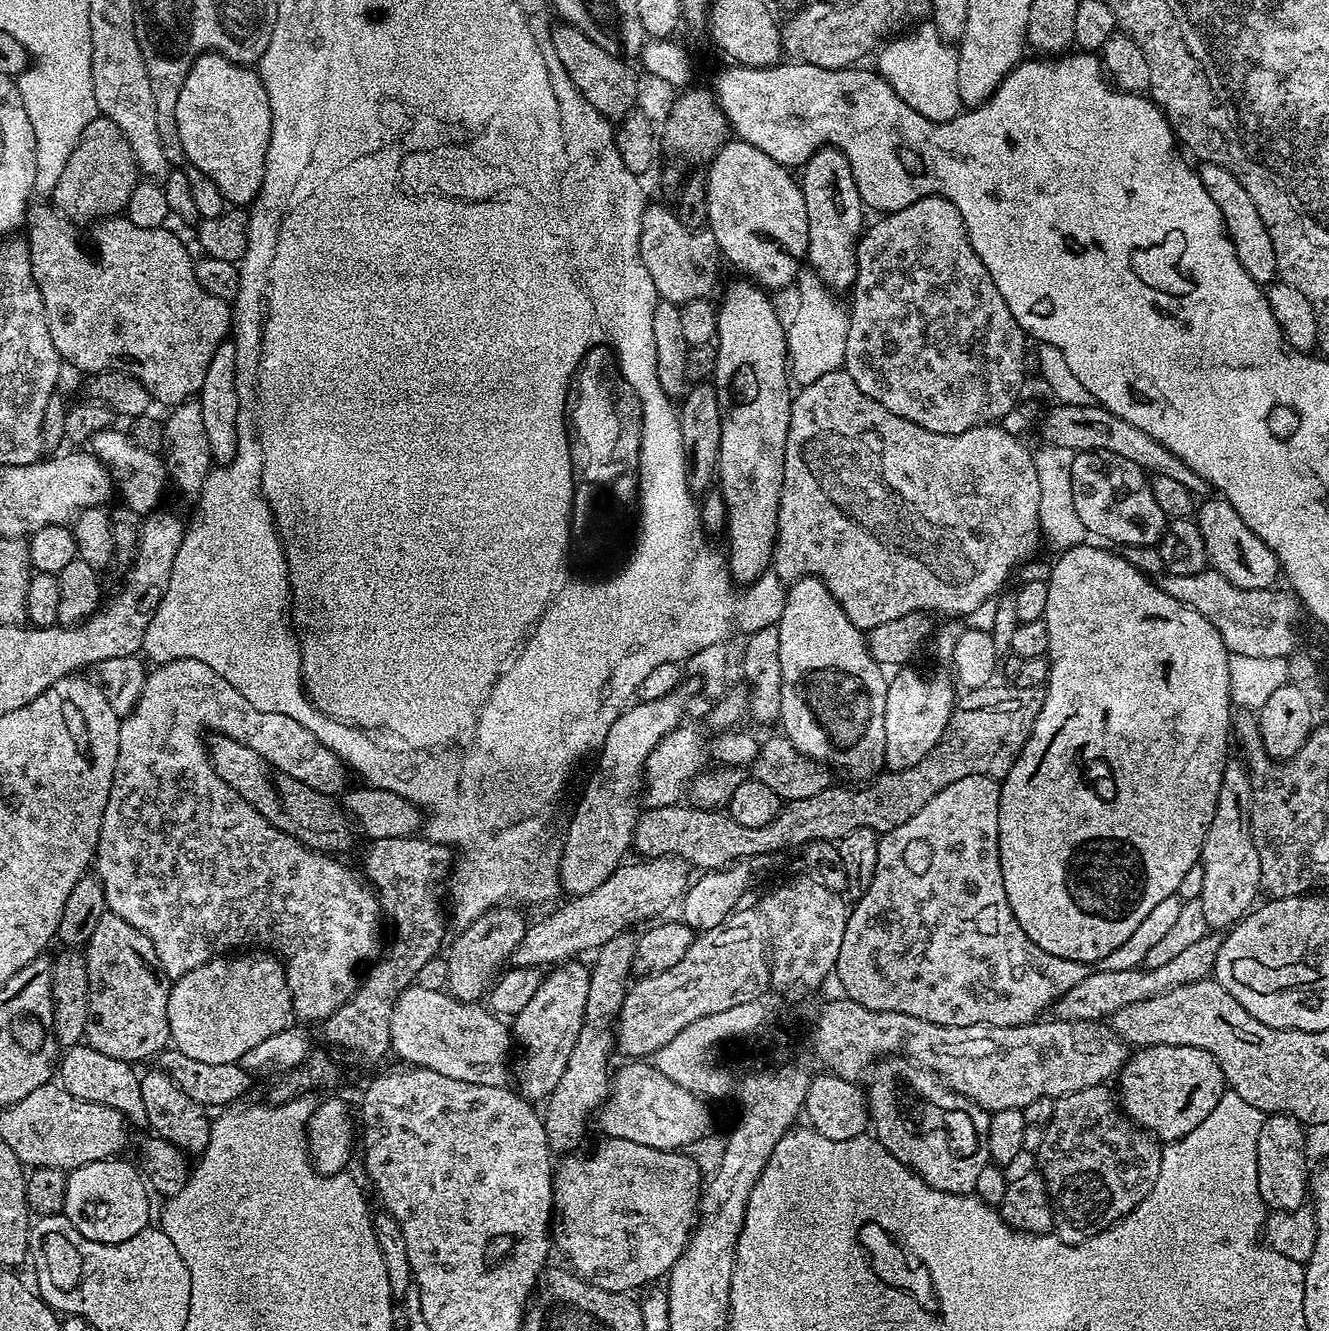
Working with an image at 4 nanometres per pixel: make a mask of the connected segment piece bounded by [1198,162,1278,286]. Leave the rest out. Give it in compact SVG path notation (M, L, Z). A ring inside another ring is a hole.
M1201 163L1198 175L1206 194L1214 198L1218 210L1224 219L1224 226L1228 229L1228 237L1232 239L1234 254L1238 254L1238 262L1242 262L1242 270L1250 274L1256 284L1267 286L1277 279L1276 259L1274 258L1274 242L1268 233L1268 227L1258 218L1258 210L1254 202L1250 202L1250 194L1242 186L1242 182L1229 168L1220 164Z

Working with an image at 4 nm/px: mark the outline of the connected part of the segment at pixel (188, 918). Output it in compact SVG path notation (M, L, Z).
M175 660L169 664L153 667L148 672L148 681L144 684L136 708L120 721L120 757L116 763L116 783L110 786L110 798L106 802L106 814L102 820L100 841L96 847L94 872L100 877L104 887L108 911L122 918L122 922L128 922L130 926L134 926L134 930L140 930L142 934L146 934L146 938L150 938L158 954L161 973L172 982L181 980L186 974L190 974L190 970L223 957L227 953L224 952L227 948L240 950L243 949L240 948L243 944L260 943L264 947L261 949L275 954L284 965L284 973L288 976L288 989L292 995L293 1013L297 1017L300 1015L304 1020L323 1022L347 1003L357 990L356 971L359 970L363 960L371 958L372 940L380 936L380 920L382 921L380 901L375 891L359 875L356 877L346 865L336 861L339 859L323 852L314 852L306 845L298 843L290 834L270 826L270 822L266 822L266 818L262 818L258 810L254 810L254 806L250 806L239 794L230 790L230 786L226 786L226 782L222 782L222 778L218 778L214 770L212 760L208 756L205 734L219 734L234 738L250 746L250 750L258 750L263 760L283 772L296 771L305 774L304 772L312 772L324 764L324 776L328 779L329 786L333 788L331 791L337 792L336 794L345 791L344 761L336 753L331 752L325 744L318 742L315 731L308 724L296 724L294 718L286 718L284 714L258 711L254 706L250 706L250 702L246 702L246 698L242 698L242 694L238 694L238 690L234 690L234 686L230 686L230 682L226 682L226 678L222 678L222 674L210 670L206 662Z

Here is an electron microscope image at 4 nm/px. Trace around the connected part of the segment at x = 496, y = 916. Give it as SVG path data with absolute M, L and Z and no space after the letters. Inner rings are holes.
M498 906L491 909L486 915L480 916L472 924L467 925L461 932L462 936L458 937L452 944L448 954L448 985L449 993L456 999L464 1003L477 1003L487 995L488 989L495 981L497 974L501 971L500 966L508 959L515 955L516 948L525 936L527 921L512 906Z

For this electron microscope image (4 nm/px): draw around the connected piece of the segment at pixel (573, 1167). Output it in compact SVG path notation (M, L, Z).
M608 1138L604 1143L598 1145L590 1154L582 1157L581 1154L568 1154L557 1165L553 1173L553 1205L558 1217L558 1246L563 1254L570 1260L569 1265L586 1280L593 1283L596 1287L607 1290L608 1292L631 1293L632 1289L640 1286L647 1287L666 1276L672 1264L684 1251L690 1233L696 1223L698 1216L699 1202L702 1193L702 1183L697 1164L681 1151L660 1151L656 1148L642 1146L631 1140Z

